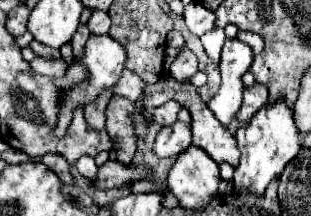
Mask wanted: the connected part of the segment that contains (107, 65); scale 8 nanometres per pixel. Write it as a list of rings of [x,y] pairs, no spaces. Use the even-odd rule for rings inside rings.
[[[91,34],[89,40],[87,40],[87,46],[85,46],[85,56],[83,56],[79,62],[83,62],[83,64],[87,66],[87,70],[89,70],[89,80],[83,82],[81,86],[75,86],[73,90],[67,92],[67,98],[65,98],[65,102],[63,102],[63,106],[61,106],[61,112],[59,112],[59,124],[57,124],[57,128],[53,130],[55,136],[63,136],[63,134],[65,134],[65,130],[67,130],[67,126],[69,126],[69,122],[71,122],[71,114],[73,114],[73,110],[75,110],[77,106],[85,106],[87,102],[95,100],[101,90],[111,88],[111,86],[121,78],[121,72],[123,72],[123,68],[125,68],[125,66],[123,66],[123,62],[125,62],[125,52],[123,52],[123,46],[121,46],[117,40],[113,40],[111,36],[107,36],[107,34],[103,34],[103,36],[93,36],[93,34]]]

